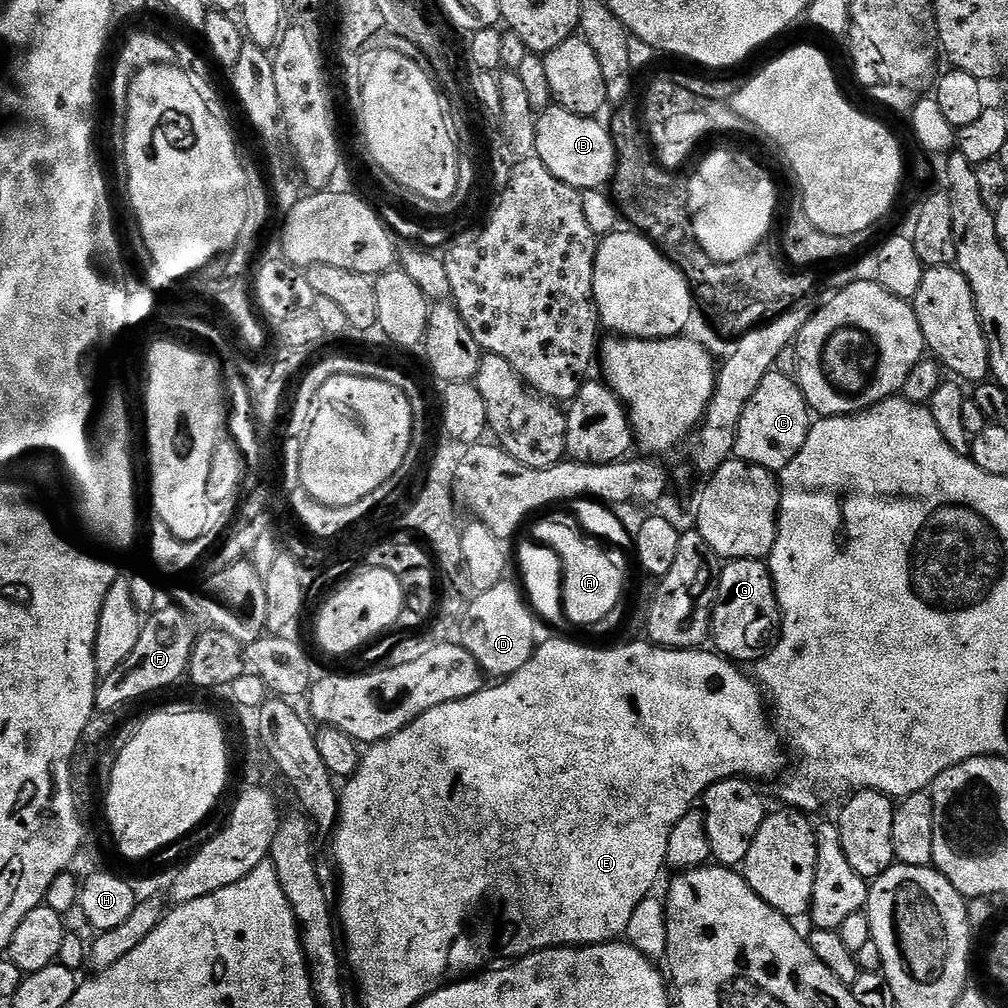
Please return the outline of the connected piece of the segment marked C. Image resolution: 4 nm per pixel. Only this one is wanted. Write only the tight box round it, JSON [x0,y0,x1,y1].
[735,371,814,474]

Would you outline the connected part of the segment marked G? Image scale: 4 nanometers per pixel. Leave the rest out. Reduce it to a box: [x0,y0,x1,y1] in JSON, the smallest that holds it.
[710,560,780,661]

